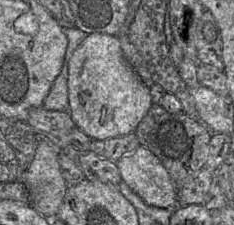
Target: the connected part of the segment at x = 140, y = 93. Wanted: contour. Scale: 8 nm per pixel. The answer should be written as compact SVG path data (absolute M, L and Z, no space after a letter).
M105 33L89 34L75 49L68 63L67 86L71 119L92 140L107 140L135 133L152 105L150 87L140 80L125 60L119 38Z

